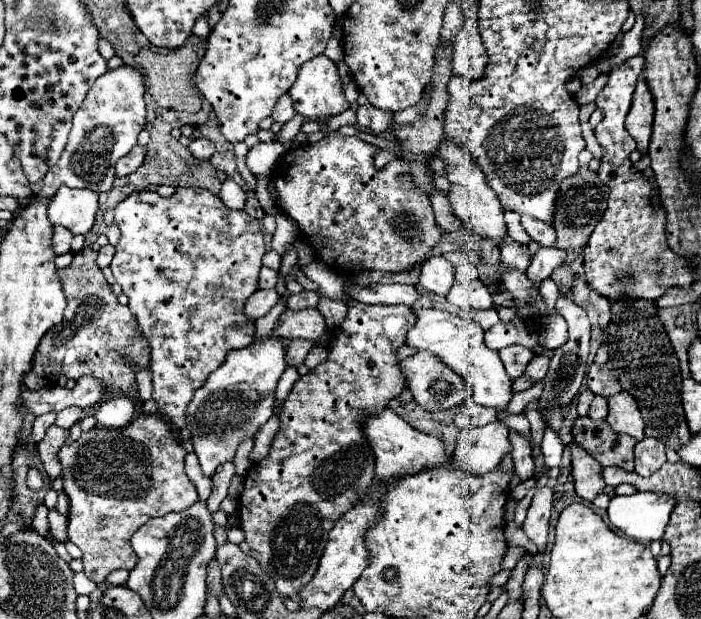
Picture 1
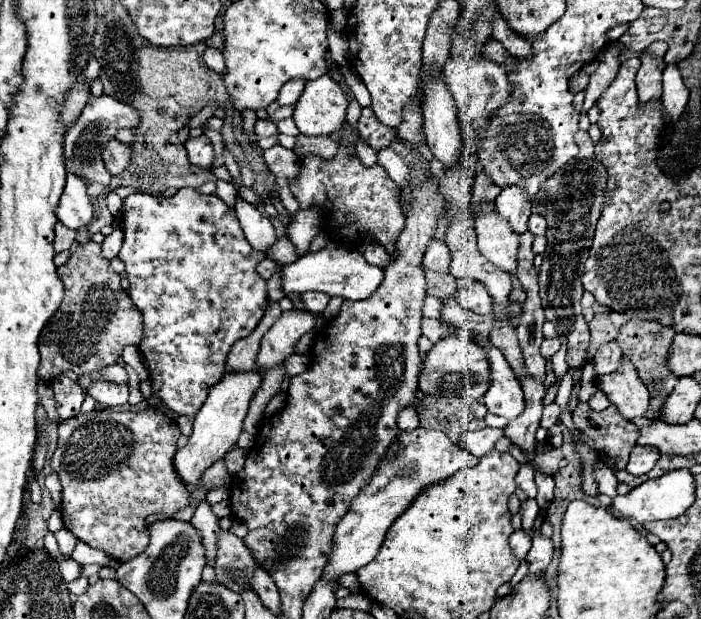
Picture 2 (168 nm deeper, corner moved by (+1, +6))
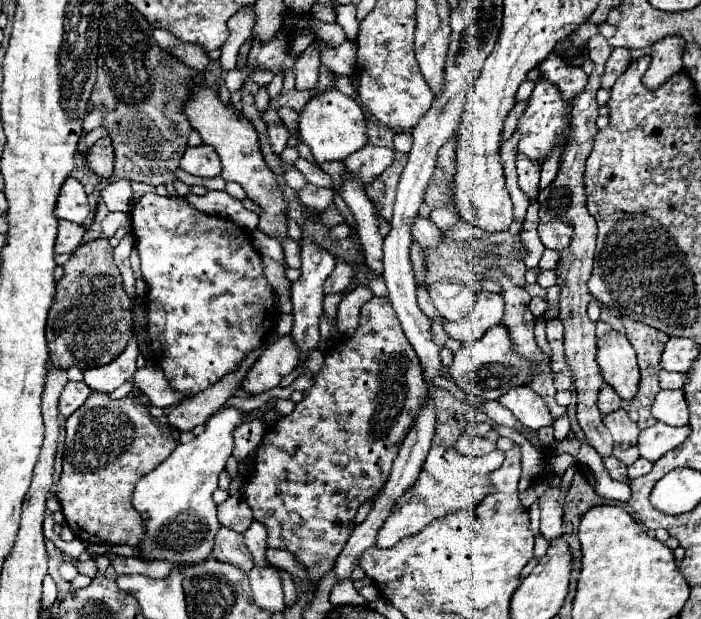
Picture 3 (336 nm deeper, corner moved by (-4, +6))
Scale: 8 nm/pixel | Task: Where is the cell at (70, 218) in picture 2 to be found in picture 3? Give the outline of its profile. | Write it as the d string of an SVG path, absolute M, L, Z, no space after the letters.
M73 177L65 179L59 193L59 201L55 205L55 217L83 225L87 215L89 215L89 203L83 185Z

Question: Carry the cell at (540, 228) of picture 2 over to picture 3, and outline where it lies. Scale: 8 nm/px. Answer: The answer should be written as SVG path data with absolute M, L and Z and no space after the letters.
M549 221L539 223L539 237L547 249L553 251L565 251L573 237L573 227L567 221Z

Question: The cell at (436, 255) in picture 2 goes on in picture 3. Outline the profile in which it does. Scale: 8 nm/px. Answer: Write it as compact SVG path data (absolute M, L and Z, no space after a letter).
M417 215L415 223L411 223L411 237L421 245L421 247L435 247L443 241L439 237L439 227L435 227L429 219Z

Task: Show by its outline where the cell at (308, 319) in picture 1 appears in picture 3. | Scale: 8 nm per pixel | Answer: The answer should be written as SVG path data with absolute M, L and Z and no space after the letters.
M291 335L279 337L277 343L269 345L251 365L241 383L241 389L249 395L259 395L269 389L275 389L281 379L295 369L297 361L299 353L291 341Z

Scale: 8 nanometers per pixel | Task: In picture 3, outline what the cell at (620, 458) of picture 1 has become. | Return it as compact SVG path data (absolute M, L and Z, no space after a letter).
M617 409L609 415L603 417L605 427L611 431L615 447L613 447L613 455L625 463L625 465L633 465L639 459L639 451L637 451L637 435L639 435L639 425L633 423L627 413L623 409Z

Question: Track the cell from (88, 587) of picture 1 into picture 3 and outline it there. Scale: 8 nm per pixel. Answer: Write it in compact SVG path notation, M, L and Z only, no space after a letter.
M65 559L65 561L61 563L59 573L61 573L61 577L63 577L65 581L73 581L73 579L79 575L77 567L75 567L75 565L73 565L73 561L69 561L69 559Z

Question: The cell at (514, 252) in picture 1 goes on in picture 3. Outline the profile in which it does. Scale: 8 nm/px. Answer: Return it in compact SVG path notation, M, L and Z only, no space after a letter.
M517 155L515 165L517 165L517 173L519 173L519 187L523 189L523 193L529 199L533 199L537 195L541 167L537 163L531 163L531 159L527 159L525 155Z

